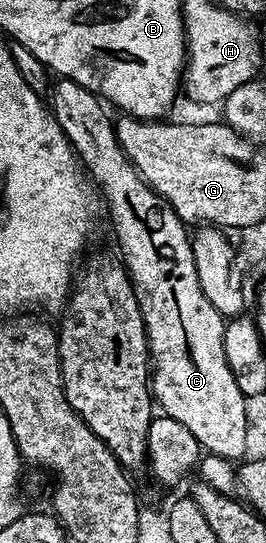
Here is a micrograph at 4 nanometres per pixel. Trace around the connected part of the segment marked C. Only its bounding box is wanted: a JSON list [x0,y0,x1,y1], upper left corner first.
[50,77,246,460]

